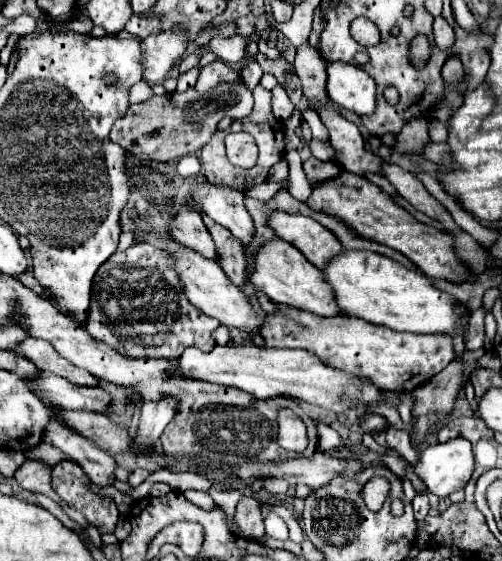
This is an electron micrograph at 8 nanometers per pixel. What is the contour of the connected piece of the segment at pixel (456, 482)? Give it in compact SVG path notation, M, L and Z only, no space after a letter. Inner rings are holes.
M451 439L437 443L419 453L419 461L413 465L417 477L437 497L447 497L457 489L463 489L475 469L471 443L467 439Z

